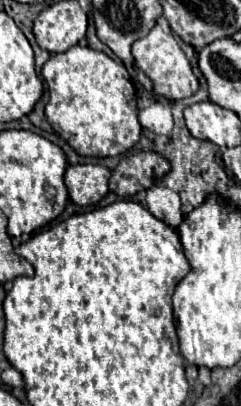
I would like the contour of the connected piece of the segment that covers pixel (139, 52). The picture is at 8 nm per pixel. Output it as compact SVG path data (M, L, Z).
M154 26L148 36L136 40L132 44L132 56L136 58L138 68L154 82L154 94L164 96L168 100L180 100L180 98L190 98L192 94L198 92L198 78L192 72L192 66L174 40L170 32L166 32L162 26Z

